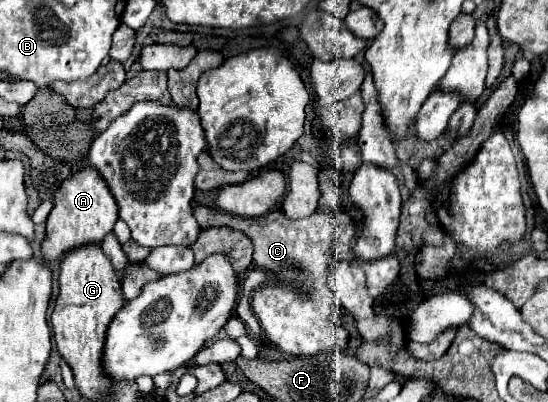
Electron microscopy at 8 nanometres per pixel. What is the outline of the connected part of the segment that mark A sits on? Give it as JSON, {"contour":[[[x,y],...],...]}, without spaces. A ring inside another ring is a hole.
{"contour":[[[91,166],[81,168],[79,172],[63,180],[55,194],[53,210],[47,218],[47,238],[43,242],[45,258],[61,260],[65,252],[69,252],[75,246],[81,246],[87,242],[103,242],[103,238],[113,230],[117,218],[119,218],[117,202],[113,194],[109,194],[109,186],[101,182],[101,176]]]}

